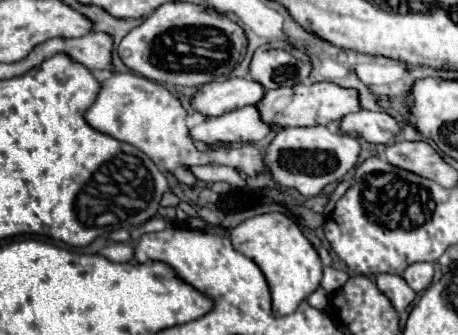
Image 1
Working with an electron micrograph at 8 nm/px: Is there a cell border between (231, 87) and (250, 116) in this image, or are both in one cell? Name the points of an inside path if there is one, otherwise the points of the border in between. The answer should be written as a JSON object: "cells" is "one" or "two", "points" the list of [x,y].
{"cells":"two","points":[[195,111],[202,114],[202,116],[205,117],[218,117],[223,116],[228,112],[233,112],[234,110],[245,108],[246,106],[258,105]]}

